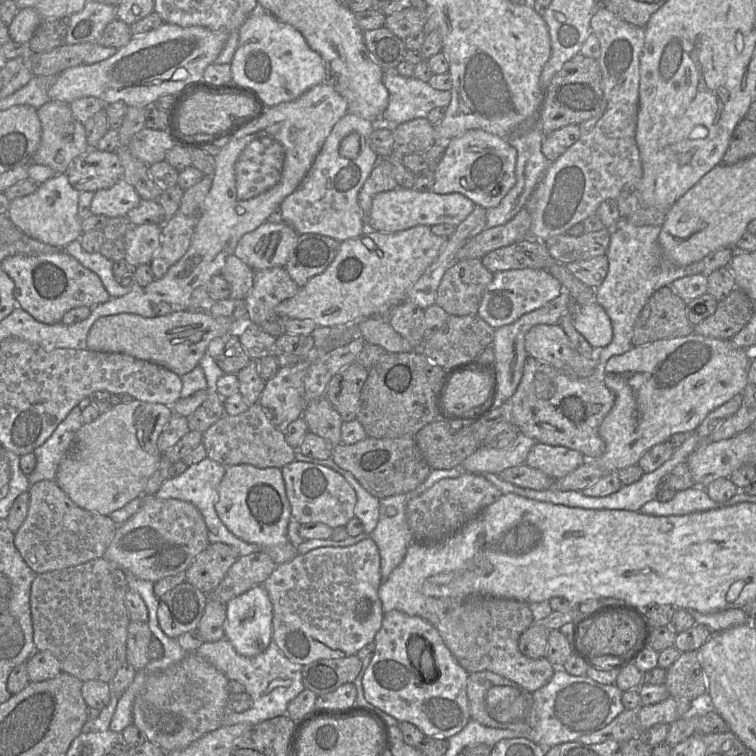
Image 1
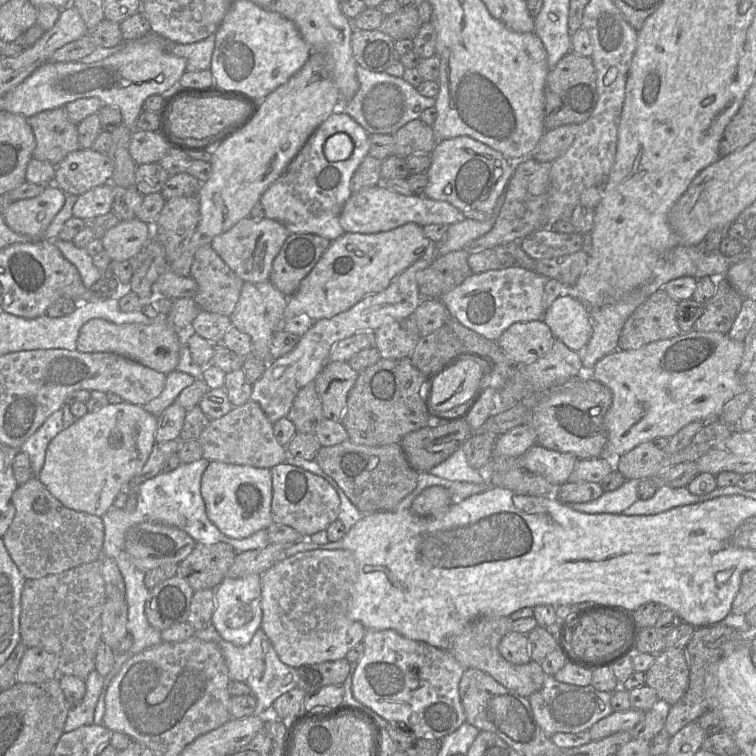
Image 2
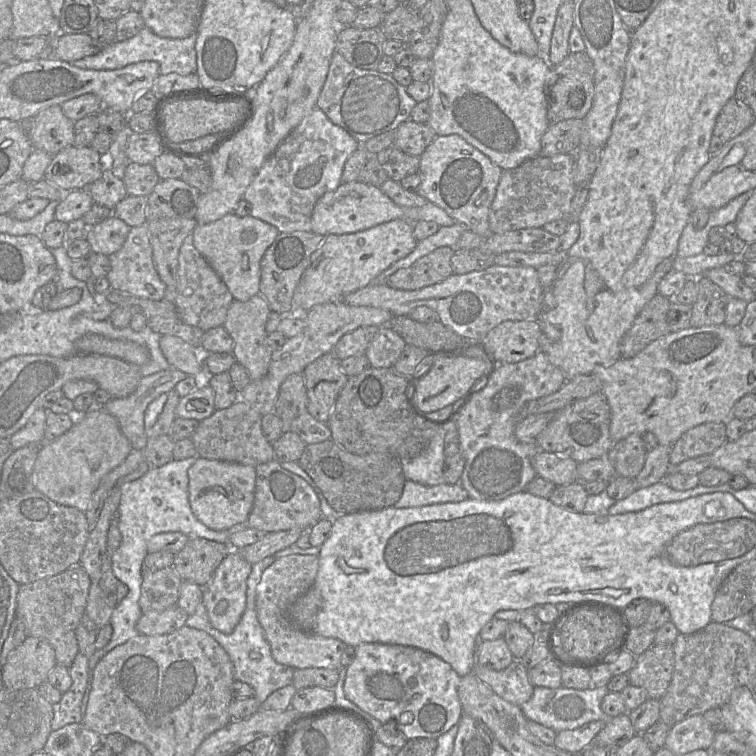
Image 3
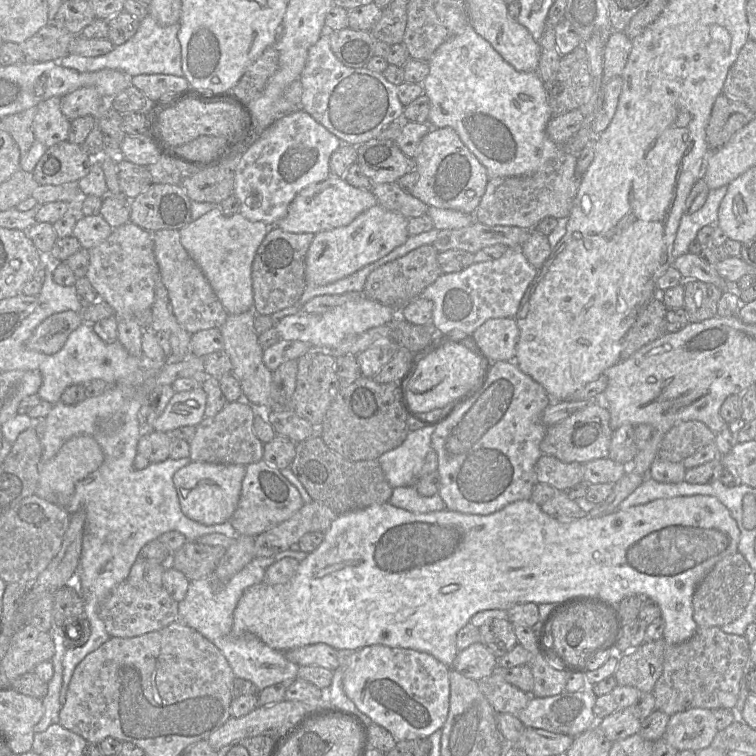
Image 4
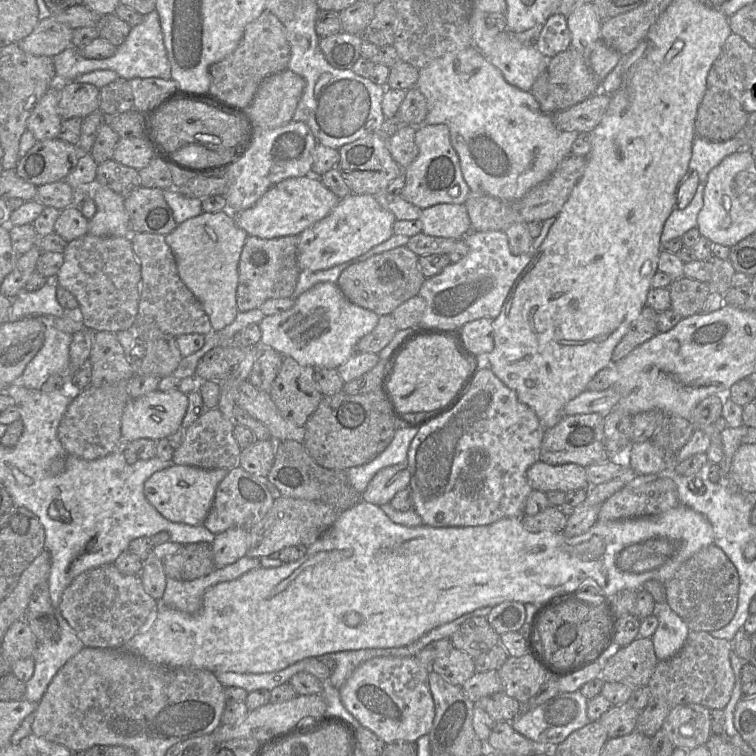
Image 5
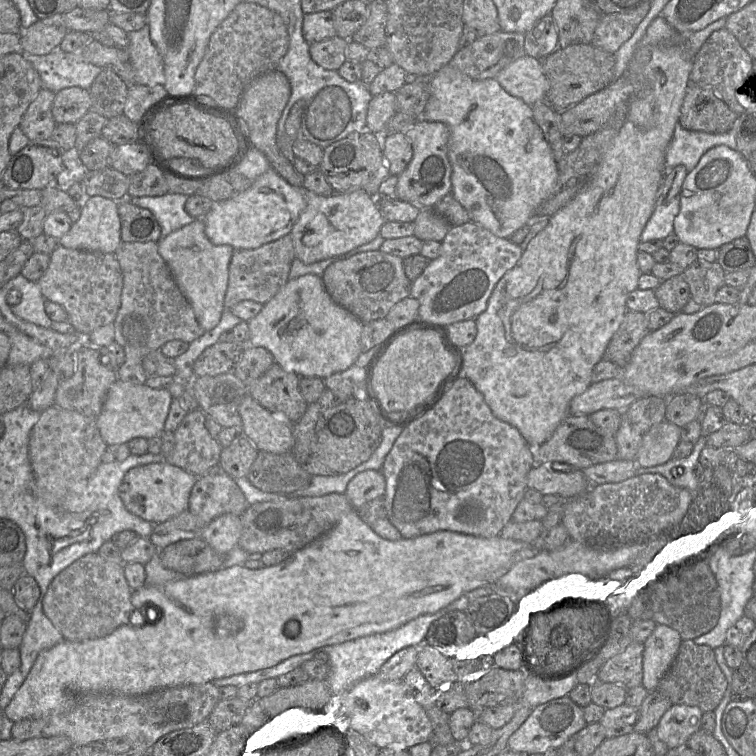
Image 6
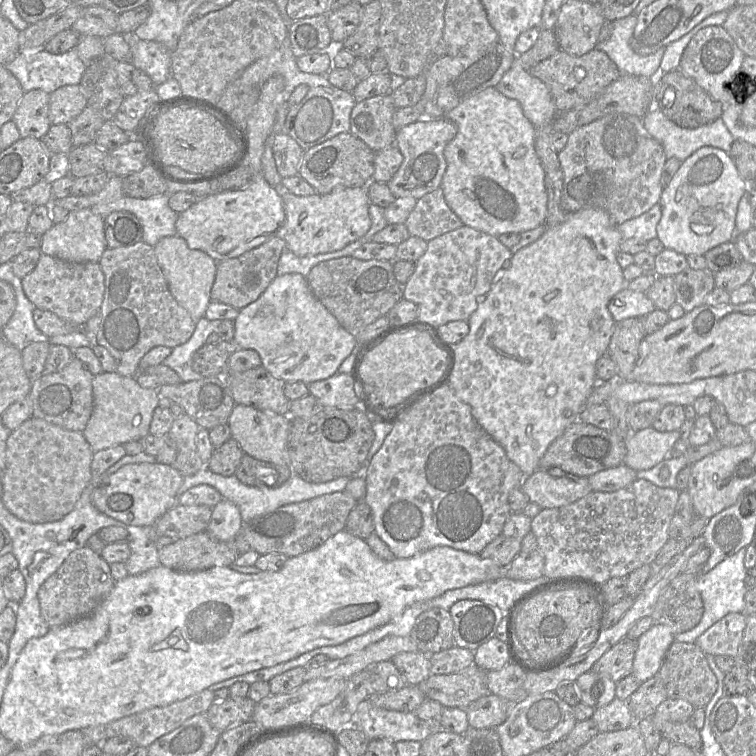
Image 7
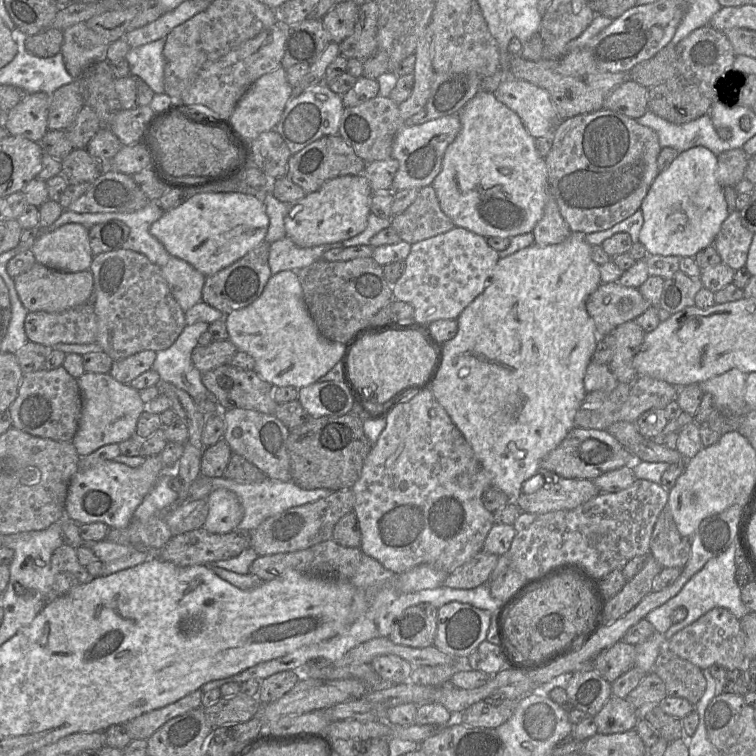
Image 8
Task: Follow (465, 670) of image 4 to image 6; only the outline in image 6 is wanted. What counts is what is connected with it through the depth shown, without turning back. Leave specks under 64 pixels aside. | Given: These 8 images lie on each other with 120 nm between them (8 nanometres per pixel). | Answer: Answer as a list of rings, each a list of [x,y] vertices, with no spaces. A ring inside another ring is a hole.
[[[422,645],[419,648],[415,668],[422,673],[427,682],[434,688],[457,679],[454,673],[454,660],[428,645]]]

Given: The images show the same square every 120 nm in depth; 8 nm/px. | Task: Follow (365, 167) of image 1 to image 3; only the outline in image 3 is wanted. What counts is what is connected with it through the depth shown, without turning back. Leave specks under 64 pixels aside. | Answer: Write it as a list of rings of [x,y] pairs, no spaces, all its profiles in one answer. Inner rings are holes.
[[[315,108],[279,144],[263,163],[246,189],[243,199],[251,205],[251,215],[273,225],[280,233],[311,232],[311,216],[316,202],[342,183],[346,160],[359,148],[343,128],[333,124]]]

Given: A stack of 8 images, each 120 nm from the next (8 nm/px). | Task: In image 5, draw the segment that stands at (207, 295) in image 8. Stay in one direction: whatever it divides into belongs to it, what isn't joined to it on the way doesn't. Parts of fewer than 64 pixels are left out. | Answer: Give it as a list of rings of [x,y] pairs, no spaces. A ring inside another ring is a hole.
[[[299,235],[272,239],[247,237],[238,265],[236,302],[239,312],[259,309],[270,299],[293,297],[300,273],[297,260],[298,244]]]

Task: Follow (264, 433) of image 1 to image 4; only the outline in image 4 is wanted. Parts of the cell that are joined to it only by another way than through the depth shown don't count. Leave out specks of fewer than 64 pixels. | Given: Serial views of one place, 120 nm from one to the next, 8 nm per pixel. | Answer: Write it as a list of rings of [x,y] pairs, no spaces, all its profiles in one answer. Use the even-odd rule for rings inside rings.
[[[244,400],[227,405],[215,416],[204,418],[189,442],[189,459],[193,462],[248,465],[262,460],[264,444],[253,431],[255,413]]]

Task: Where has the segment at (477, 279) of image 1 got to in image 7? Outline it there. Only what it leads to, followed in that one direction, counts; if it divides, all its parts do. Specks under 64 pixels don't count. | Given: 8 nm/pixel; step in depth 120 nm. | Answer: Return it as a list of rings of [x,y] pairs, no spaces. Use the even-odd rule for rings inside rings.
[[[345,256],[315,265],[306,280],[314,296],[354,336],[379,317],[387,315],[403,299],[403,285],[394,276],[393,261]]]

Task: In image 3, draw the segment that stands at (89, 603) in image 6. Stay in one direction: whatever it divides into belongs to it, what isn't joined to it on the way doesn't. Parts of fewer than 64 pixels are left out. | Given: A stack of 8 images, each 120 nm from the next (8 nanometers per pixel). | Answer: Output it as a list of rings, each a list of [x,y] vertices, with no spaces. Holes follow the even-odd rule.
[[[178,605],[163,611],[143,612],[136,629],[138,635],[160,636],[185,626],[188,616]]]

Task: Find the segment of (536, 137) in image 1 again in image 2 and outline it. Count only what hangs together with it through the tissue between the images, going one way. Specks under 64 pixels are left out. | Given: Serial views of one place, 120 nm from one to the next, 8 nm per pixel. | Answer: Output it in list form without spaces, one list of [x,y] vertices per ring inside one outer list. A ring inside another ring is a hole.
[[[504,194],[499,196],[493,215],[486,221],[465,219],[448,226],[447,232],[440,242],[433,243],[442,255],[464,249],[470,242],[488,233],[494,226],[497,215],[503,205]]]

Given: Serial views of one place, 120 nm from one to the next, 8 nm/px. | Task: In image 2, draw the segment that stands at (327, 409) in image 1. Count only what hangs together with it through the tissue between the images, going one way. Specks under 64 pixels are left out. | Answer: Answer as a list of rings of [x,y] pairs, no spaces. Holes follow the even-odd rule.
[[[314,382],[307,384],[298,392],[287,418],[293,422],[298,433],[314,435],[317,425],[324,419]]]

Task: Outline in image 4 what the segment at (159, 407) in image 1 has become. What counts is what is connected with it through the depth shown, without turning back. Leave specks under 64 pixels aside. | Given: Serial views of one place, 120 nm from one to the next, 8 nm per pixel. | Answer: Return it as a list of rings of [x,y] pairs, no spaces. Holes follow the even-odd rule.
[[[93,436],[72,437],[64,443],[53,458],[39,465],[35,495],[55,505],[66,507],[73,496],[76,484],[97,470],[103,461],[102,448]]]

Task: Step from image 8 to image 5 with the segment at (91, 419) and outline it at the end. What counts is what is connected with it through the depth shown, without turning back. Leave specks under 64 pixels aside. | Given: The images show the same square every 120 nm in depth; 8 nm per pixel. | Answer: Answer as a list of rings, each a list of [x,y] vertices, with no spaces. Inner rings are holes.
[[[153,391],[138,398],[130,399],[125,406],[121,419],[122,443],[147,438],[158,441],[167,438],[182,428],[182,420],[187,411],[189,395],[181,391]]]

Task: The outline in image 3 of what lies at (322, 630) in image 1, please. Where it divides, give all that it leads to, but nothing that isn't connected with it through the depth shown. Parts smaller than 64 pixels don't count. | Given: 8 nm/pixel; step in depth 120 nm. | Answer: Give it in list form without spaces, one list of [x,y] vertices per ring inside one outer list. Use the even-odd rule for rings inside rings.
[[[290,555],[281,558],[263,572],[256,589],[256,610],[258,620],[271,647],[272,656],[277,663],[292,667],[295,670],[307,668],[340,670],[342,668],[342,654],[348,646],[338,639],[322,637],[297,628],[288,618],[288,610],[292,604],[313,585],[318,566],[319,560],[317,555]]]

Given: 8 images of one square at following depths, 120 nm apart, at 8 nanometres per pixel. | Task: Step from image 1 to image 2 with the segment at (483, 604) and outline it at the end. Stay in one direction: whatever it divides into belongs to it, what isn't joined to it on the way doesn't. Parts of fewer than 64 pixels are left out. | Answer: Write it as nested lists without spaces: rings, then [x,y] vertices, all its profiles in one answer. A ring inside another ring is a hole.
[[[485,616],[471,622],[464,631],[453,639],[449,651],[466,669],[478,669],[495,679],[505,688],[518,695],[529,698],[538,692],[545,681],[546,674],[541,665],[530,661],[524,665],[515,665],[505,660],[498,650],[502,638],[511,632],[513,620],[509,616]]]

